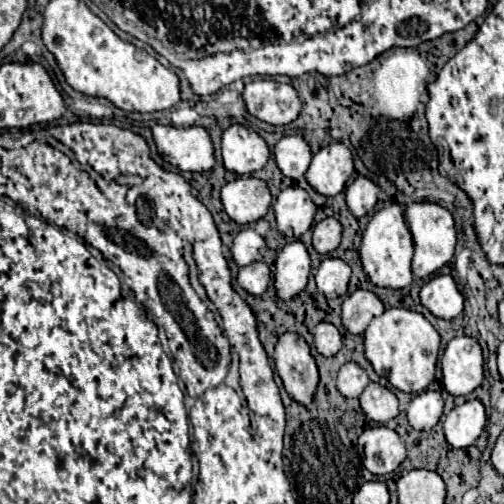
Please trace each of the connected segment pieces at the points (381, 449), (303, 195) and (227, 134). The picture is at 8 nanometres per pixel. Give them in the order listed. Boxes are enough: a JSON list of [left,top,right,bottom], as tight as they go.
[[357,425,405,475],[273,187,317,239],[221,125,269,175]]

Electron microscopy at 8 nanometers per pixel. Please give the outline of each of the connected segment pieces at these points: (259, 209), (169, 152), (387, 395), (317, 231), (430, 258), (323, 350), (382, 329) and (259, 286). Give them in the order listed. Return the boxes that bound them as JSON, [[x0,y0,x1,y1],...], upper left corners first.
[[221,177,271,223],[153,125,215,171],[359,383,399,423],[313,217,343,253],[405,201,457,277],[313,321,343,357],[365,309,441,393],[239,261,271,295]]

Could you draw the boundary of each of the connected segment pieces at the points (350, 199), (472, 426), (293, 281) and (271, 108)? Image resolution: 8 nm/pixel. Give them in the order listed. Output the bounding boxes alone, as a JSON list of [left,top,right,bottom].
[[347,177,381,217],[443,399,487,449],[275,241,311,299],[243,79,301,125]]

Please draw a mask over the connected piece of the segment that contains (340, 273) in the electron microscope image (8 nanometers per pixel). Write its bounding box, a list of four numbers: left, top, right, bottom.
[315,257,351,299]

